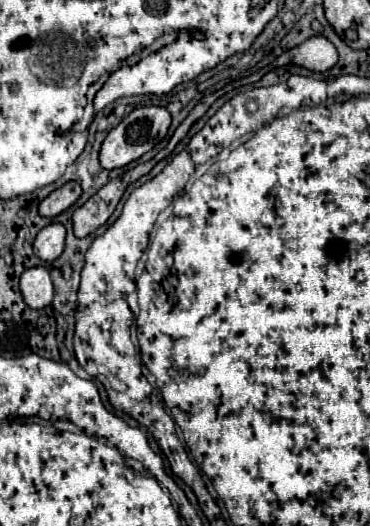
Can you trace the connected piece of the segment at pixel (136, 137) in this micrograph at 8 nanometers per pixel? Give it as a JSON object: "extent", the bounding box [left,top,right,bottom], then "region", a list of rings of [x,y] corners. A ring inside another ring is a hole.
{"extent":[99,107,171,169],"region":[[[137,107],[133,109],[117,127],[113,127],[103,145],[101,145],[101,153],[99,153],[99,159],[101,159],[101,165],[105,169],[115,169],[115,167],[123,167],[135,159],[139,159],[143,153],[151,151],[169,131],[169,125],[171,125],[171,115],[165,107]]]}

